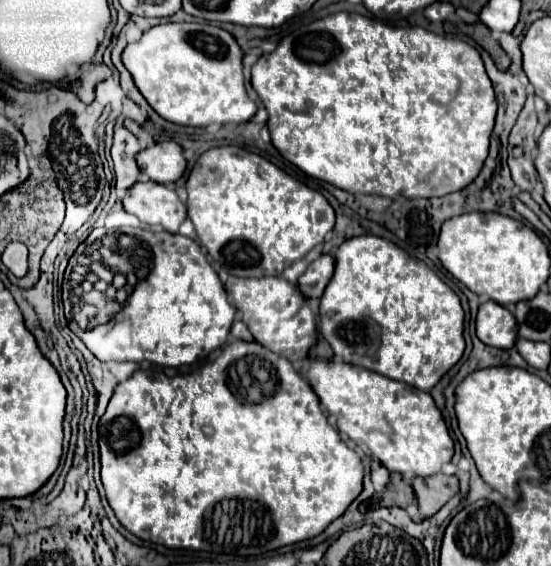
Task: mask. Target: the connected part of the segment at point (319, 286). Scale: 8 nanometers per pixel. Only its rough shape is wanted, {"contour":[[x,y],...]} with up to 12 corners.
{"contour":[[322,254],[298,278],[304,298],[320,298],[334,272],[334,258]]}

